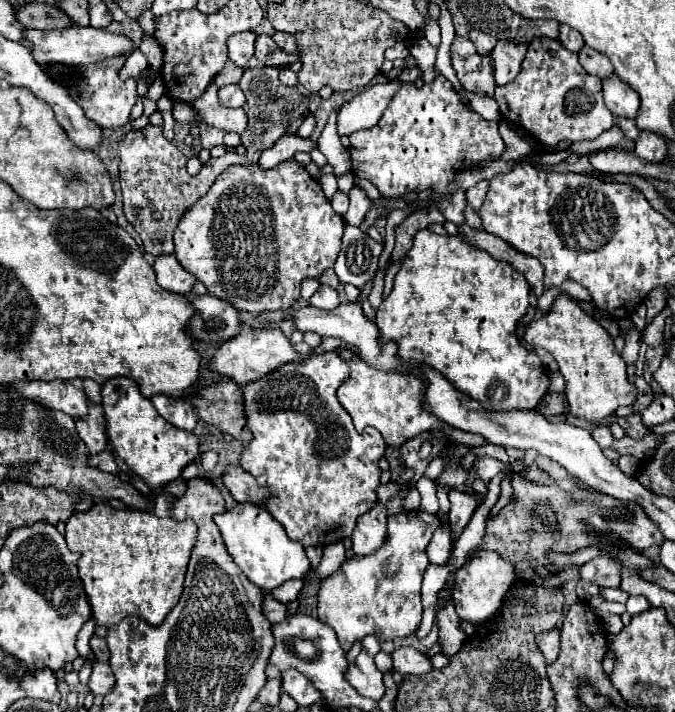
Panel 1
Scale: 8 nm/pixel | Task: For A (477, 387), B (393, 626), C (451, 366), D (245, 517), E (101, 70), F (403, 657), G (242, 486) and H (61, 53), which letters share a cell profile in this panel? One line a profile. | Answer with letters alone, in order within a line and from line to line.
A C
B
D
E
F
G
H

